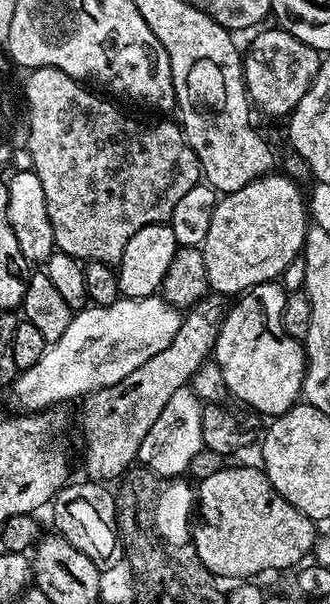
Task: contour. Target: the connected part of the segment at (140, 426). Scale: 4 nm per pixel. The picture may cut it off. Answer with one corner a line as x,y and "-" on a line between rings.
216,296
201,300
181,317
174,340
170,340
158,356
150,356
142,368
134,368
134,372
118,384
96,390
79,403
80,434
84,437
84,470
89,479
119,479
137,461
139,446
146,432
153,427
154,420
162,413
162,408
166,407
167,400
178,389
191,383
194,372
198,372
200,365
209,361
215,351
216,336
226,313
226,306
219,301
223,302

